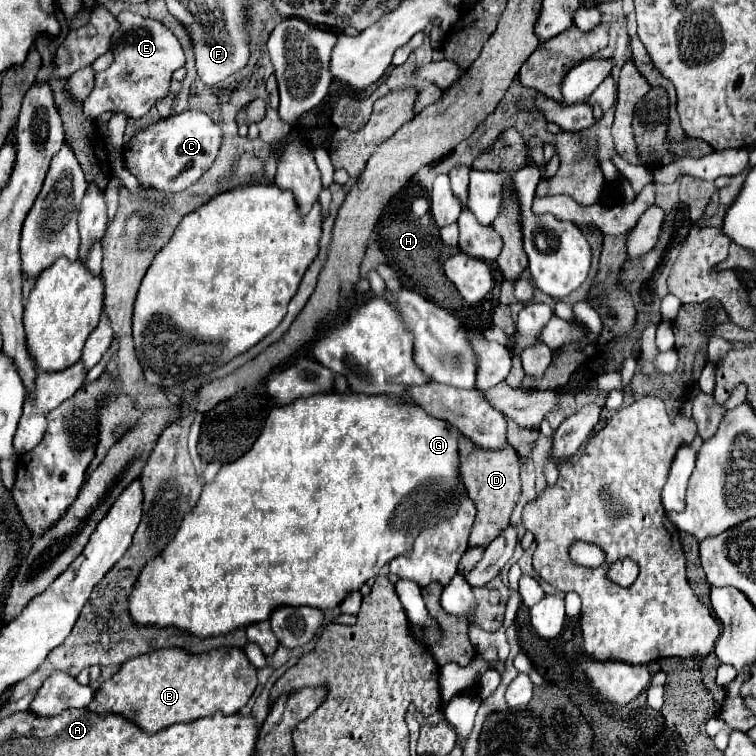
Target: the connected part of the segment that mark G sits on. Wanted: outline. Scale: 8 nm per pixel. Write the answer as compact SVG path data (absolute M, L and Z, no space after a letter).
M329 392L315 394L307 398L297 398L287 406L273 408L265 420L261 436L253 444L253 448L241 456L237 462L221 466L217 478L211 484L203 486L201 498L193 512L185 514L175 538L167 544L161 558L149 562L143 568L137 586L129 598L129 612L139 624L155 624L155 626L177 626L193 632L199 638L227 634L235 628L249 626L253 622L267 620L271 610L277 606L313 606L321 610L335 608L347 592L359 590L369 578L377 576L379 570L389 564L397 556L409 554L417 534L437 522L449 520L457 514L461 472L459 472L459 438L457 428L445 420L429 416L421 406L397 402L393 396L367 396L357 392Z

